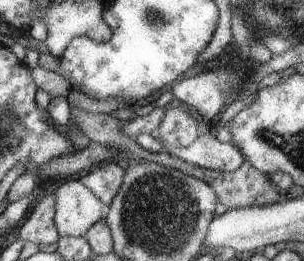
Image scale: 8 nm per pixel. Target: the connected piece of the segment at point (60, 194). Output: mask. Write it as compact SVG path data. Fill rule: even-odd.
M72 179L55 192L54 224L61 237L84 237L90 227L102 220L104 202L83 181Z

